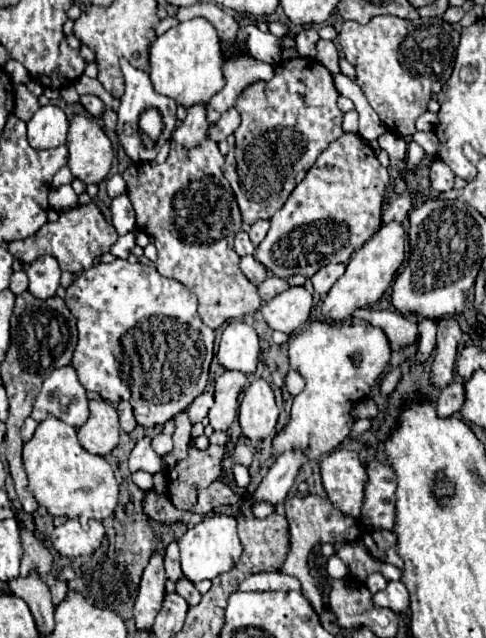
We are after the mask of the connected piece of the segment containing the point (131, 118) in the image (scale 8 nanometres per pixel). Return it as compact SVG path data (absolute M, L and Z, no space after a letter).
M126 59L120 61L120 67L122 67L122 73L124 73L124 81L126 81L126 91L124 95L120 97L120 109L118 109L118 127L116 127L116 133L118 133L118 139L120 139L120 145L124 147L124 151L128 153L128 157L132 161L154 161L157 156L158 147L146 148L142 145L142 133L140 133L140 127L138 127L138 119L140 119L140 113L154 107L160 111L162 115L162 123L164 123L164 129L162 129L162 135L160 139L160 145L164 145L172 131L176 128L176 103L170 99L170 97L164 97L164 95L158 95L150 83L150 77L146 71L140 71L136 67L132 67Z

